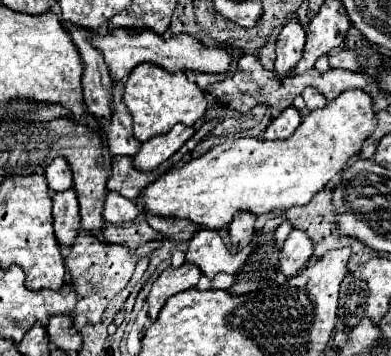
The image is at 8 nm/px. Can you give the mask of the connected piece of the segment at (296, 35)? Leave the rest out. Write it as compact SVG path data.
M289 21L277 37L277 59L275 59L275 77L281 81L291 75L299 59L303 57L305 31L299 21Z

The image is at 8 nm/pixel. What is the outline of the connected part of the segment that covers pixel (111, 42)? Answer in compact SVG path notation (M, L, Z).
M115 29L113 33L107 35L93 35L93 45L103 53L105 63L111 71L113 81L125 81L129 73L139 65L139 63L155 63L161 65L167 71L207 71L207 73L223 73L229 69L229 49L227 47L215 47L215 45L205 45L195 41L189 35L171 35L167 41L163 37L157 37L153 31L141 31L141 33L131 33L127 29Z

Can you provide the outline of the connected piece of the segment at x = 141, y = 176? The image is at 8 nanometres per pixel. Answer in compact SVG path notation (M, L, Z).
M115 157L111 177L107 179L107 189L135 201L137 195L153 181L155 175L135 169L131 157Z

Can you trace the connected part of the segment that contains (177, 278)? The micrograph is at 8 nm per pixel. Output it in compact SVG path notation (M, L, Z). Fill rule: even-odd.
M183 263L183 265L177 267L177 269L173 269L173 267L165 269L165 271L157 277L157 281L153 283L153 289L151 289L149 297L147 297L149 317L155 321L157 315L159 315L159 311L161 311L161 307L165 305L165 301L167 301L171 295L175 295L175 293L179 293L179 291L183 291L183 289L195 287L197 281L199 281L199 277L201 277L201 271L199 271L199 267L195 267L193 263Z

